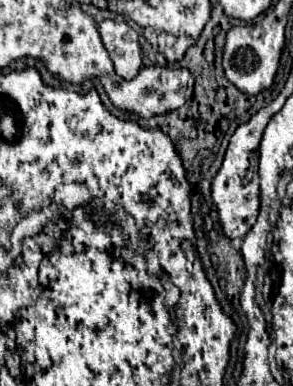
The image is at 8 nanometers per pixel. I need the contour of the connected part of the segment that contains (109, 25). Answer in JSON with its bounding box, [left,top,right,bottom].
[97,20,143,80]

